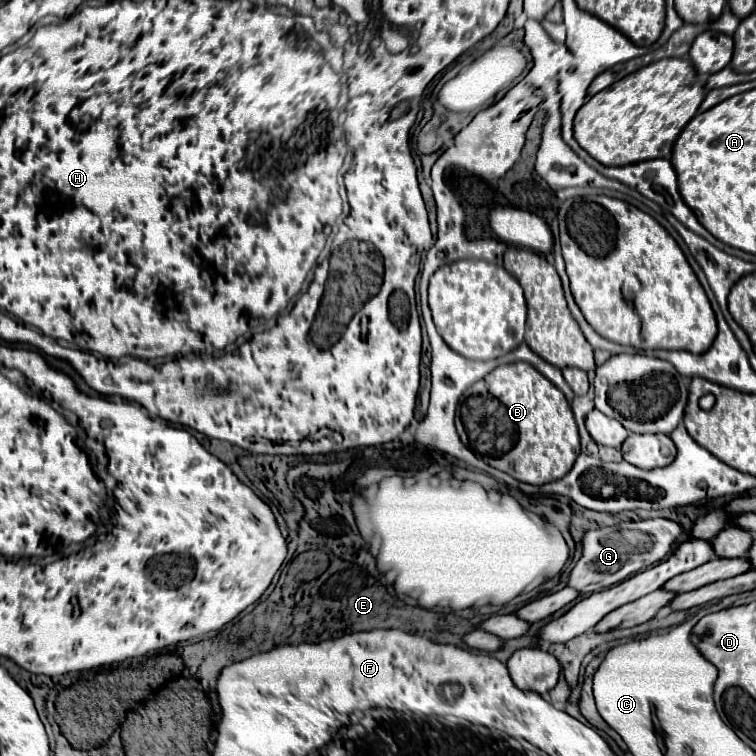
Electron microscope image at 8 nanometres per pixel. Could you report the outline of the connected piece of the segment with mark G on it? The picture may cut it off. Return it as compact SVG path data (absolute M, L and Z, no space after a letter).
M653 518L653 520L641 520L641 522L621 522L609 528L595 528L587 530L583 534L583 552L577 564L573 566L567 586L575 588L581 594L599 592L605 588L611 588L629 576L661 562L669 550L675 538L681 534L681 526L665 520L665 518Z

